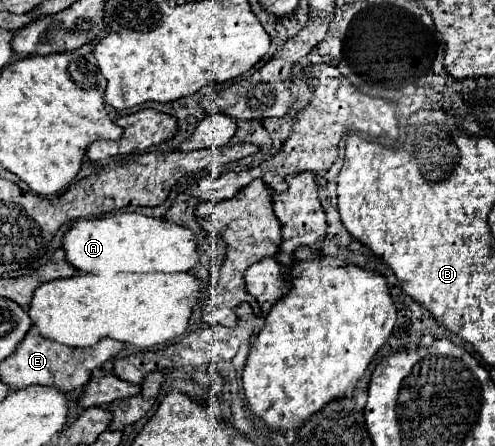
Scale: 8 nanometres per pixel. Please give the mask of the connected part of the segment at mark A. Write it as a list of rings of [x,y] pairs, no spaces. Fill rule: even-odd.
[[[117,211],[101,219],[79,219],[63,237],[67,261],[79,271],[135,271],[135,273],[181,273],[191,271],[199,259],[199,243],[191,229],[139,213]]]

